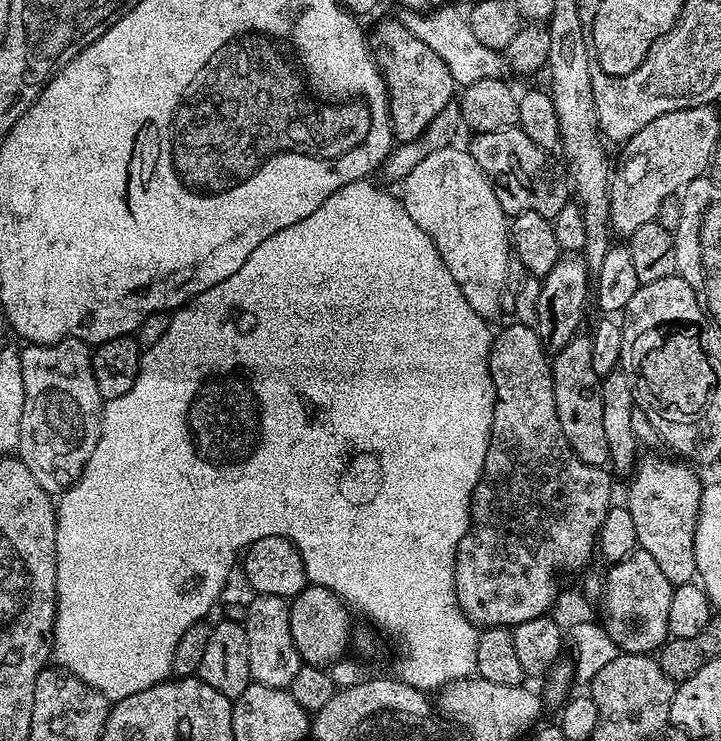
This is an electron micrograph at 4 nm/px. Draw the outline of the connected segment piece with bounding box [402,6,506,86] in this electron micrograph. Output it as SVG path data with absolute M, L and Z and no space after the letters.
M441 6L433 8L431 12L409 12L405 11L402 16L402 23L408 27L414 38L420 38L438 58L442 58L445 73L459 86L467 86L474 82L483 80L494 80L505 71L506 61L501 53L490 50L490 46L482 46L478 38L468 25L467 15L456 8Z

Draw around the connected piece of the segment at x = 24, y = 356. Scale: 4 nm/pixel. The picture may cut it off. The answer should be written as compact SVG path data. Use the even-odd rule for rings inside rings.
M67 336L57 344L28 344L25 349L20 352L26 402L22 406L18 458L28 467L30 474L38 478L38 486L42 486L42 490L49 494L62 494L80 477L100 437L102 401L98 382L94 382L93 349L73 336Z

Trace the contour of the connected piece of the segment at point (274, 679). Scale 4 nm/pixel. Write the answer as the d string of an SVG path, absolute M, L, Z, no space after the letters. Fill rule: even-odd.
M282 596L251 597L248 613L242 617L246 643L250 649L250 674L255 683L275 688L288 688L298 674L302 661L290 632L289 601Z

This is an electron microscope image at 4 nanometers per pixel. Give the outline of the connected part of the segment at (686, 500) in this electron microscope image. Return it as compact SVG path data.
M644 456L637 459L628 484L626 507L638 530L639 551L650 554L662 569L662 574L674 586L691 584L697 579L694 558L694 534L700 513L700 499L705 485L685 463L667 460L664 456Z

